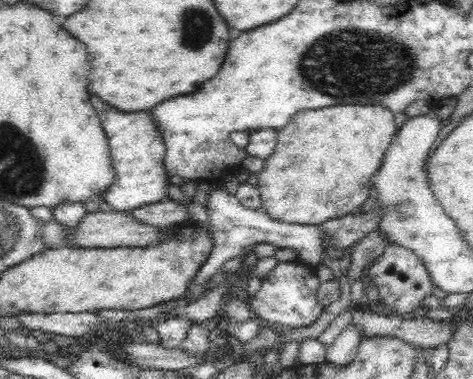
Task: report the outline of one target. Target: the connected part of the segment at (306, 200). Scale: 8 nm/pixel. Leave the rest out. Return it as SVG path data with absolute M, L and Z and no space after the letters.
M332 105L322 109L310 109L298 112L284 129L279 131L274 151L265 159L264 169L258 173L257 189L262 198L263 210L271 219L281 223L296 223L297 225L321 225L330 219L339 219L344 215L355 213L362 207L369 198L369 193L373 187L373 175L380 170L384 153L394 137L396 126L394 124L394 114L381 105Z

